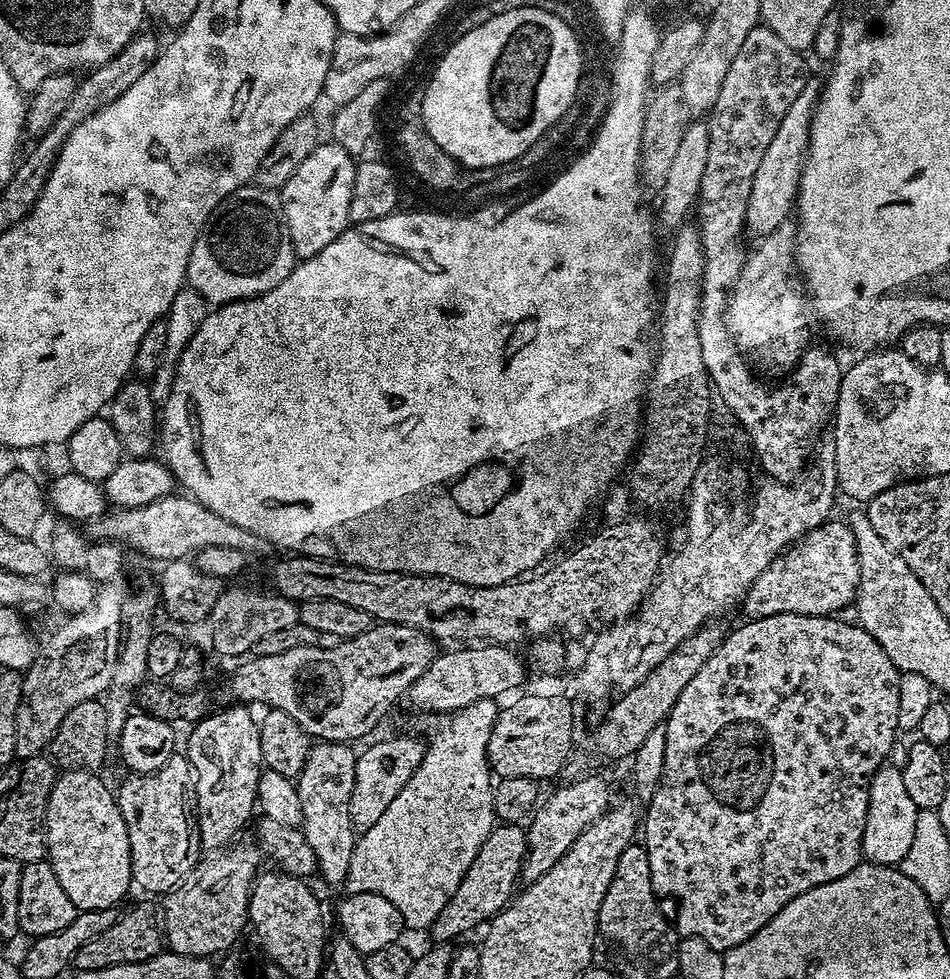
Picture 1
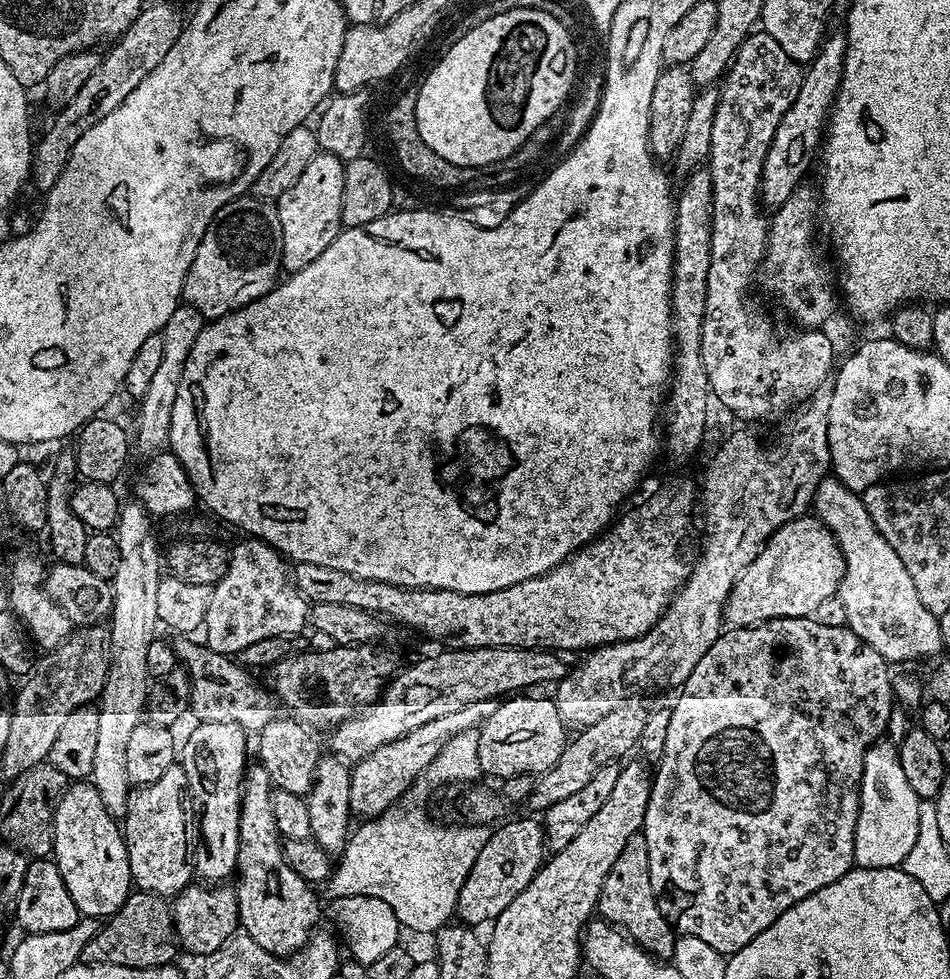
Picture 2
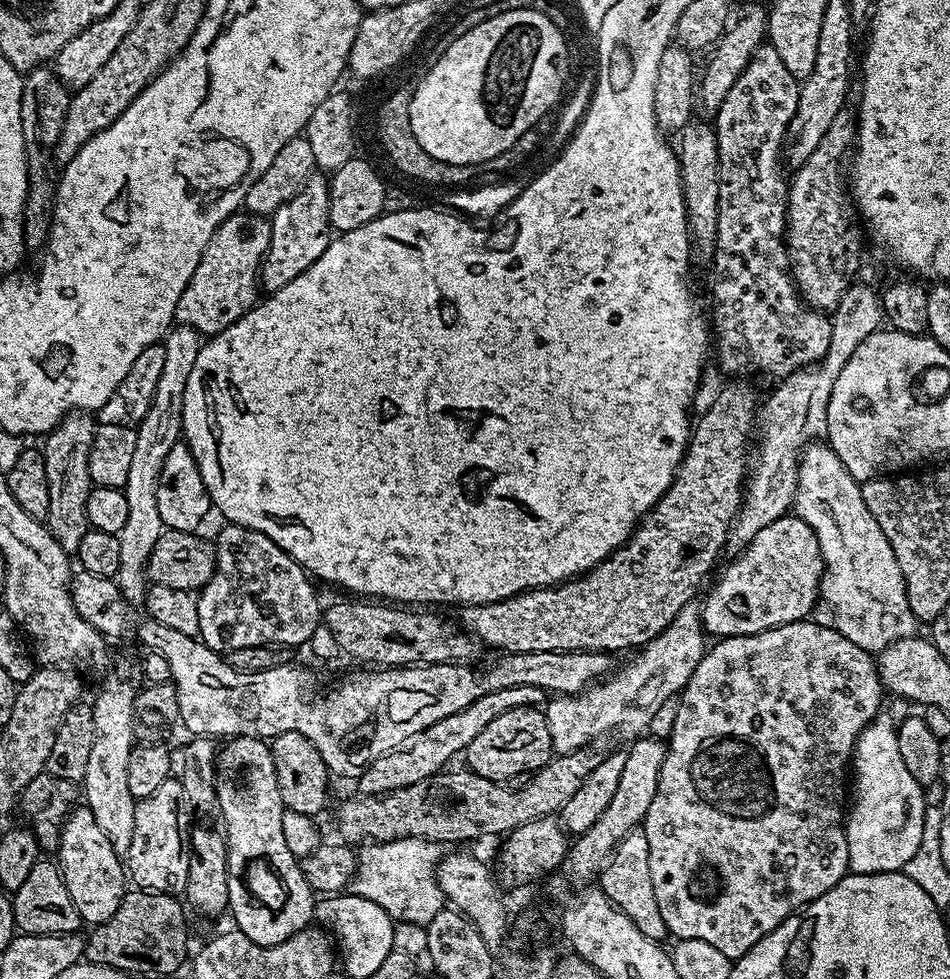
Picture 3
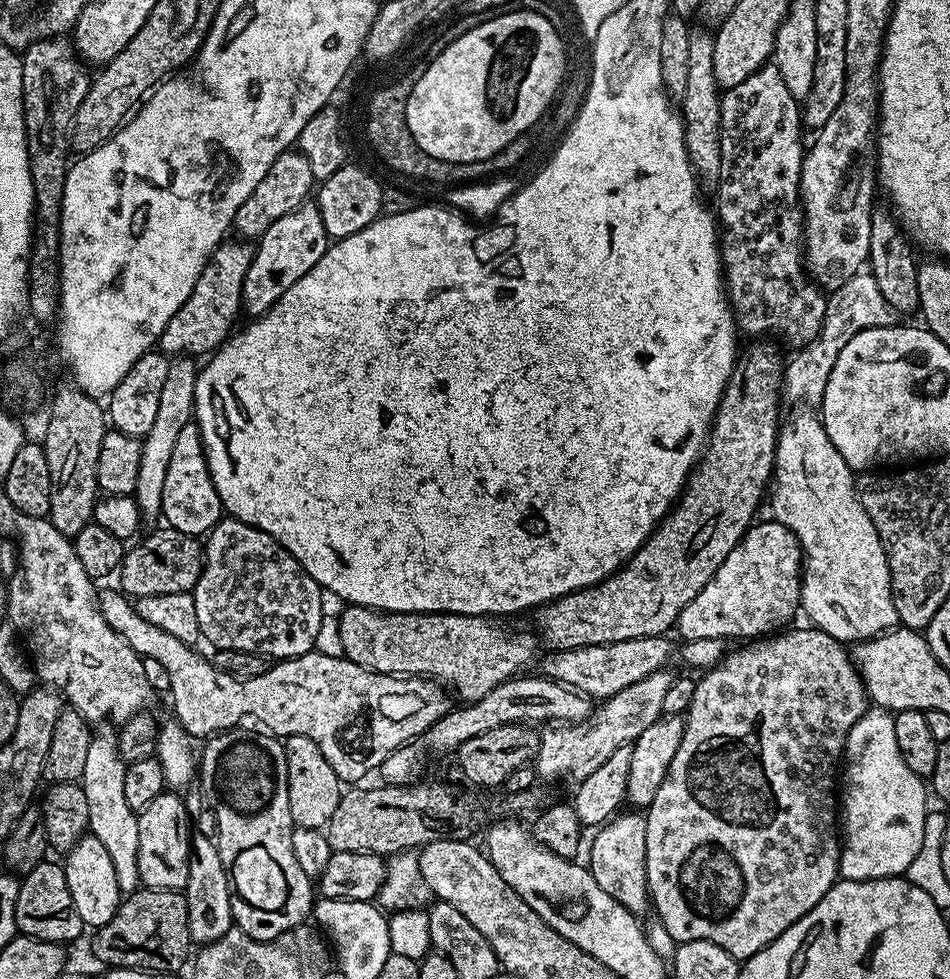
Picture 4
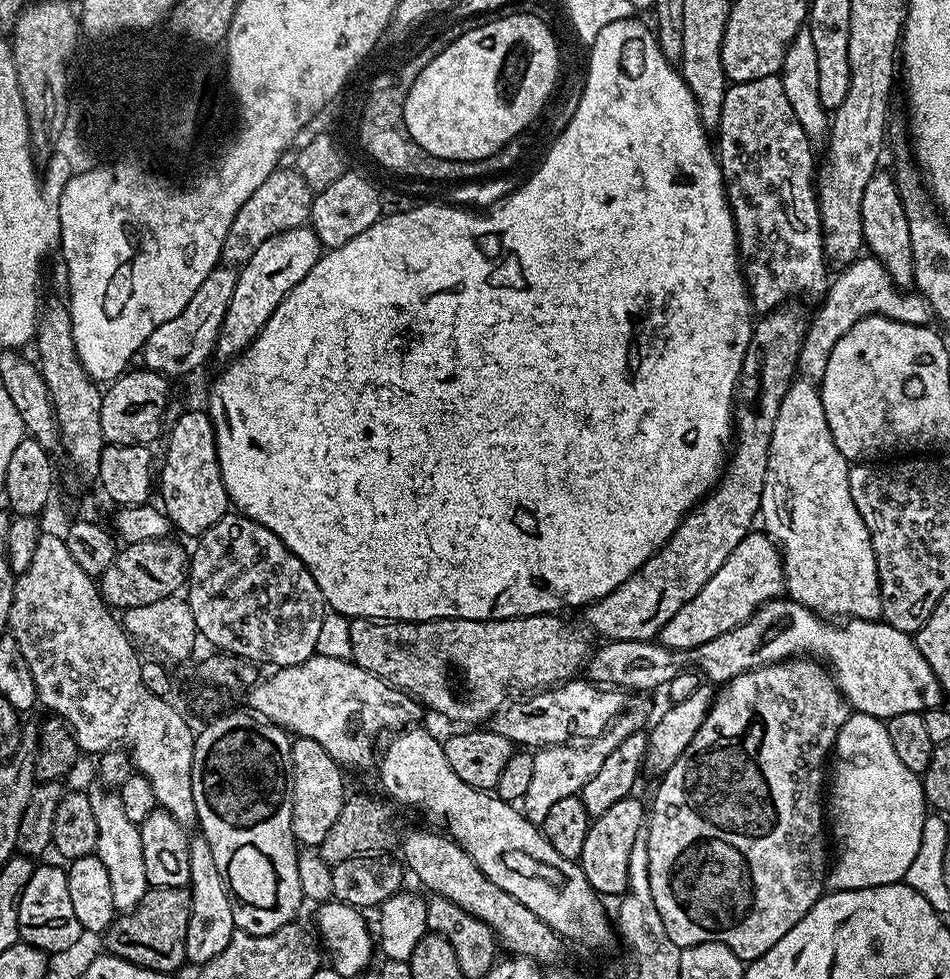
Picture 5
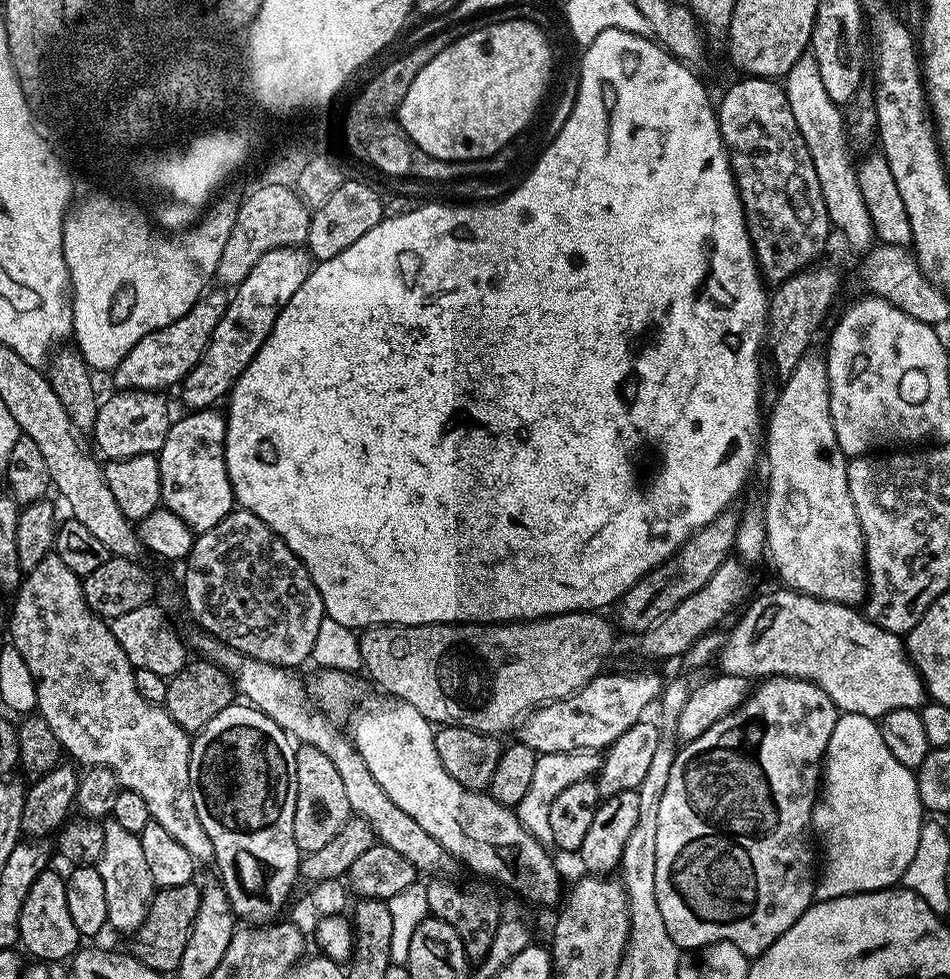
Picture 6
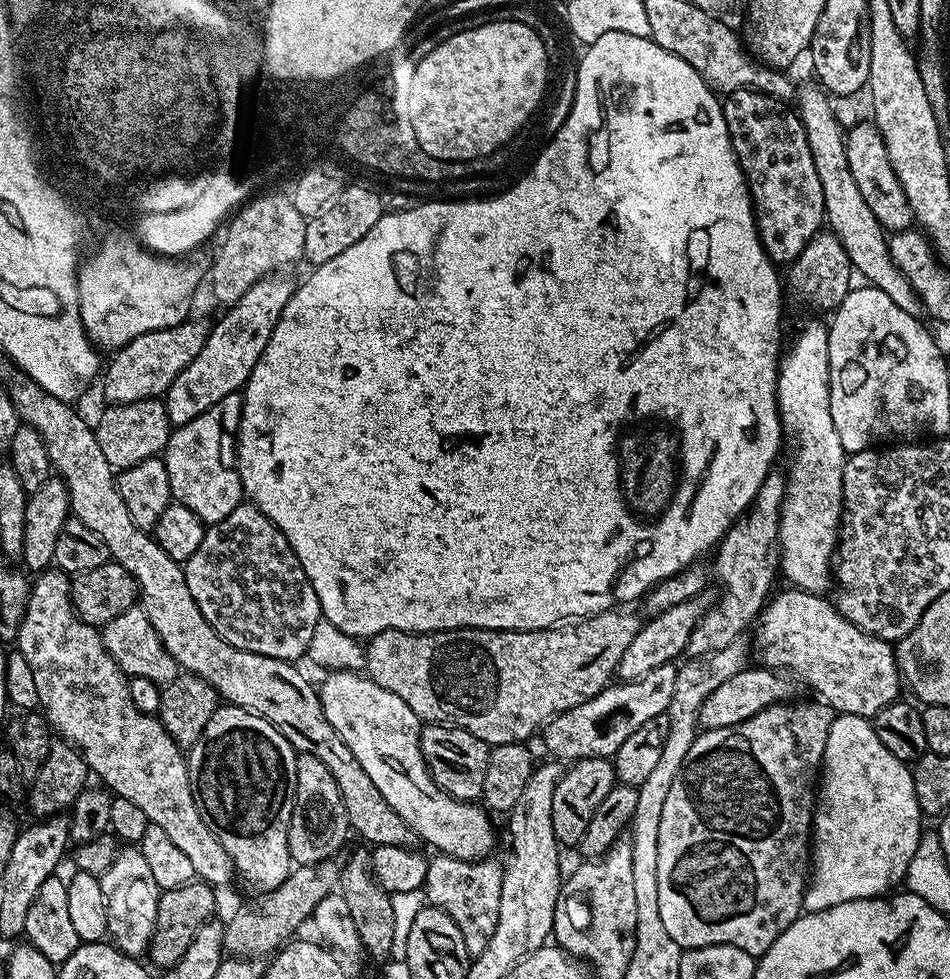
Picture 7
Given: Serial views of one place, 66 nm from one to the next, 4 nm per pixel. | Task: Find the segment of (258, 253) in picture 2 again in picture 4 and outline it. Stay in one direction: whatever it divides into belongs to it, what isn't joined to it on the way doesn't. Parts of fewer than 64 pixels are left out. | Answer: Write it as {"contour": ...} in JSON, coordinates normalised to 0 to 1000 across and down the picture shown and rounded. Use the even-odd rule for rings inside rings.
{"contour":[[[241,244],[225,255],[225,259],[217,268],[213,280],[208,280],[208,288],[204,288],[204,296],[200,296],[200,304],[192,308],[187,321],[175,329],[175,337],[166,348],[167,359],[174,362],[197,362],[203,366],[222,362],[240,346],[245,338],[244,330],[248,322],[254,322],[255,292],[259,288],[259,276],[263,276],[263,268],[267,256],[266,250],[252,244]]]}

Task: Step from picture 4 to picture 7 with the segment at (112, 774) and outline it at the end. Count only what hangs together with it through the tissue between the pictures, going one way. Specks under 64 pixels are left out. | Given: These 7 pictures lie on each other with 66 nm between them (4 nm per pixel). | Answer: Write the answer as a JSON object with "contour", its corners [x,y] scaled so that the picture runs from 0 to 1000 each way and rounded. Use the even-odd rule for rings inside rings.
{"contour":[[[127,865],[118,877],[118,884],[104,896],[112,921],[117,963],[134,977],[151,978],[162,952],[162,942],[166,938],[166,917],[171,910],[166,901],[162,901],[158,885],[154,885],[154,876],[146,865]]]}

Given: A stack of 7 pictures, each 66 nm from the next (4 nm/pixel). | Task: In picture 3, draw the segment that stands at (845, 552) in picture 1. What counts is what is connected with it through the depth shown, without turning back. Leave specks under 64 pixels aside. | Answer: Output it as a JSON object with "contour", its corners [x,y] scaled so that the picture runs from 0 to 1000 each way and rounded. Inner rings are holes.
{"contour":[[[828,525],[812,533],[804,541],[784,558],[774,569],[775,573],[758,588],[758,593],[749,601],[749,606],[739,614],[741,645],[746,651],[788,650],[802,644],[827,639],[854,630],[855,620],[864,612],[863,590],[867,587],[867,571],[863,568],[861,550],[848,533],[837,525]]]}

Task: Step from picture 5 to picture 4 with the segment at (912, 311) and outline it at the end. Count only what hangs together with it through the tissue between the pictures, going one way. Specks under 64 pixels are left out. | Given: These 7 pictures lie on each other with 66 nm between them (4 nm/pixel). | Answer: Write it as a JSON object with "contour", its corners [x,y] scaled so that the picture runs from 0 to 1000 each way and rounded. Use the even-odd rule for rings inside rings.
{"contour":[[[906,276],[899,284],[895,284],[895,288],[891,288],[891,292],[878,296],[872,302],[872,312],[869,313],[869,321],[863,339],[848,354],[841,356],[835,363],[838,364],[835,368],[831,367],[826,371],[824,408],[828,412],[831,409],[834,413],[842,413],[838,415],[862,414],[867,408],[869,390],[874,390],[874,378],[878,378],[878,370],[882,370],[882,362],[886,362],[886,353],[891,353],[891,349],[895,349],[895,345],[899,345],[899,341],[903,341],[907,337],[913,335],[934,335],[942,332],[944,327],[944,320],[939,318],[937,308],[933,308],[933,304],[928,304],[928,296],[924,296],[924,288],[920,288],[920,284],[913,277]]]}

